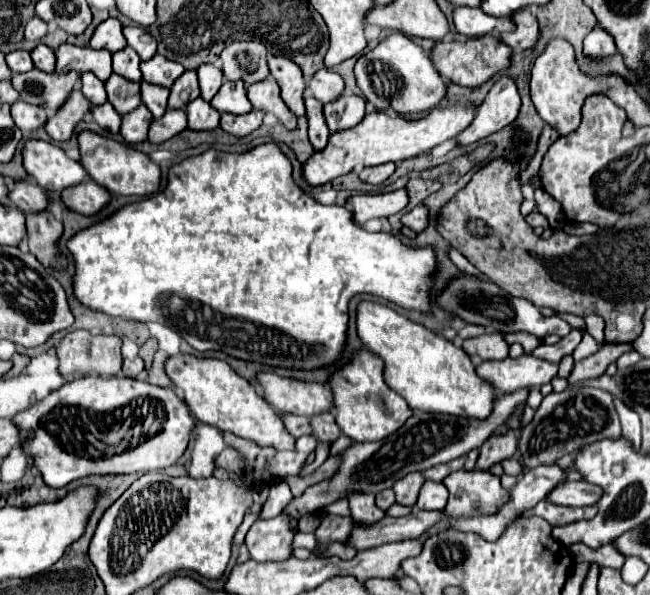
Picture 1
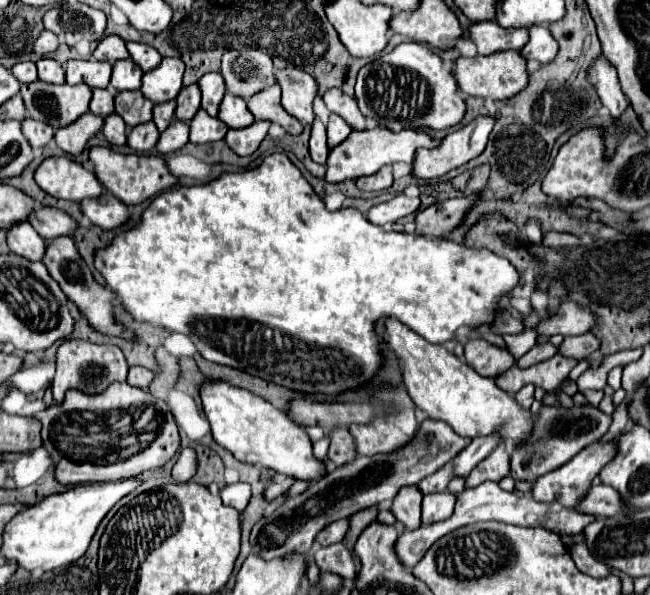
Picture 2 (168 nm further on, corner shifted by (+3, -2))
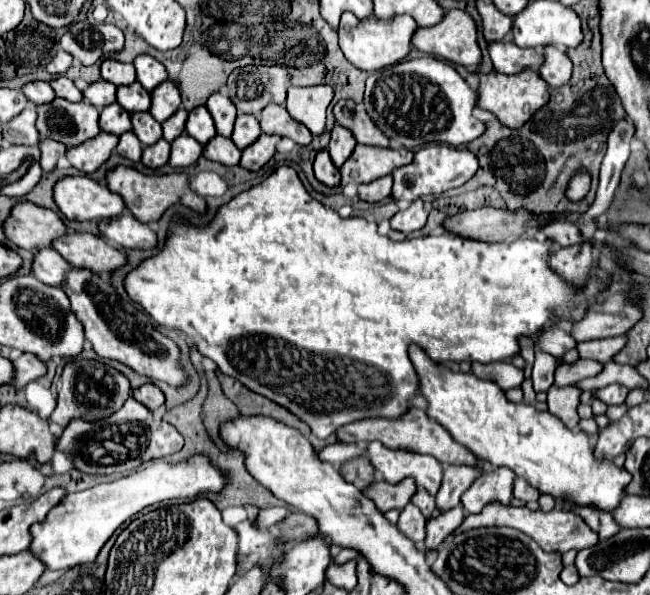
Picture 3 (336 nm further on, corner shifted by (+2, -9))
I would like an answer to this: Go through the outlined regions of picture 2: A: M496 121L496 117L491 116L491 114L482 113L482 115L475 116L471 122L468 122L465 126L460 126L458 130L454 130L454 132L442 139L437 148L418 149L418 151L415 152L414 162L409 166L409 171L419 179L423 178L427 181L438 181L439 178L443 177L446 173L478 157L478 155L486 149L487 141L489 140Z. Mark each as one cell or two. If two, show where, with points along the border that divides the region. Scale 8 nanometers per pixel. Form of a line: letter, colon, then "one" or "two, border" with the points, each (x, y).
A: one

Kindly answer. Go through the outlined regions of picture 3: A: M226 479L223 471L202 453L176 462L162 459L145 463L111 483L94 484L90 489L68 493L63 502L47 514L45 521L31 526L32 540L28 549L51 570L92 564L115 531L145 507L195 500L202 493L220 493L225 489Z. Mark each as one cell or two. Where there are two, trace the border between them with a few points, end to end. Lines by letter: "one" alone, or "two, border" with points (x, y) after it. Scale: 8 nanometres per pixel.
A: one

